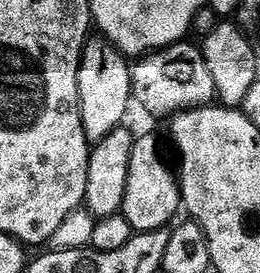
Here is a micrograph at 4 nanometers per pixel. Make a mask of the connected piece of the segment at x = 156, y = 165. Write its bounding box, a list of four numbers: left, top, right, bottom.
[121,135,183,233]

